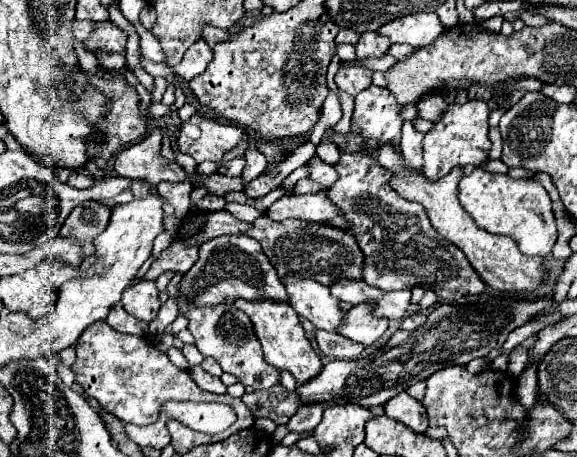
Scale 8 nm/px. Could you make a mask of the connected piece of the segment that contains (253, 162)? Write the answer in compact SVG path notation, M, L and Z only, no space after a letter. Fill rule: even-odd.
M252 135L250 137L250 147L246 149L246 153L244 153L244 157L246 157L246 167L244 167L244 171L242 171L242 179L244 181L252 181L252 179L256 179L258 175L262 175L264 173L264 169L266 169L266 165L268 165L268 159L266 159L266 155L264 153L260 153L258 151L258 145L260 141Z

